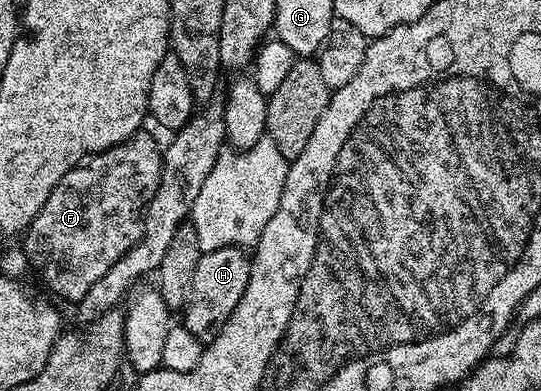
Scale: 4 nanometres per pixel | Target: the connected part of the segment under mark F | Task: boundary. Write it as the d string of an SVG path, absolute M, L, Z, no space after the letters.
M140 129L131 135L125 143L109 147L100 155L92 155L89 159L78 164L48 193L48 201L44 201L44 209L36 213L29 227L24 232L26 239L26 259L38 270L40 278L46 282L50 291L63 295L66 299L77 301L128 253L136 241L142 239L142 216L146 207L156 193L156 185L160 185L162 176L163 148L146 132Z

